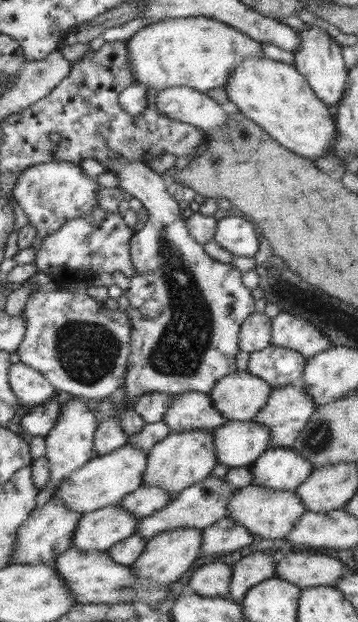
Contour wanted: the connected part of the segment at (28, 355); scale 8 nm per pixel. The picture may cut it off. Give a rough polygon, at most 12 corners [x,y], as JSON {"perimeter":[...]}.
{"perimeter":[[35,291],[16,351],[59,390],[117,392],[130,318],[89,292]]}

